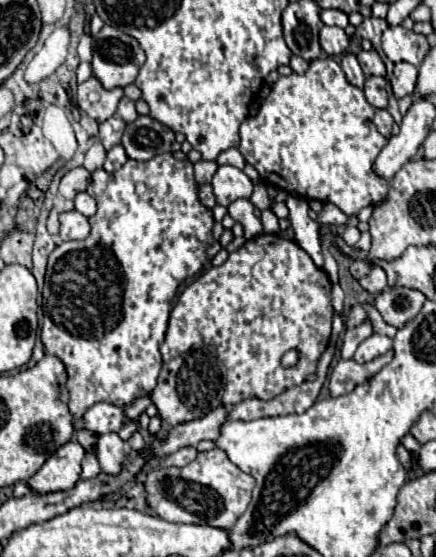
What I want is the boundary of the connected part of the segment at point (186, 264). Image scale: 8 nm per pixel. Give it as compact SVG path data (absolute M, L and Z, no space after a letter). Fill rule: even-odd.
M162 153L150 161L126 161L120 169L108 173L96 169L92 173L88 195L96 199L98 211L90 217L92 231L84 241L66 241L58 245L50 259L44 283L44 313L50 323L42 323L42 331L68 335L42 335L46 355L58 357L68 373L66 389L70 393L70 411L74 417L94 403L112 403L118 407L132 405L138 397L150 395L162 367L160 345L166 337L172 299L186 277L196 275L204 261L206 249L212 245L214 217L198 199L198 183L192 163Z

